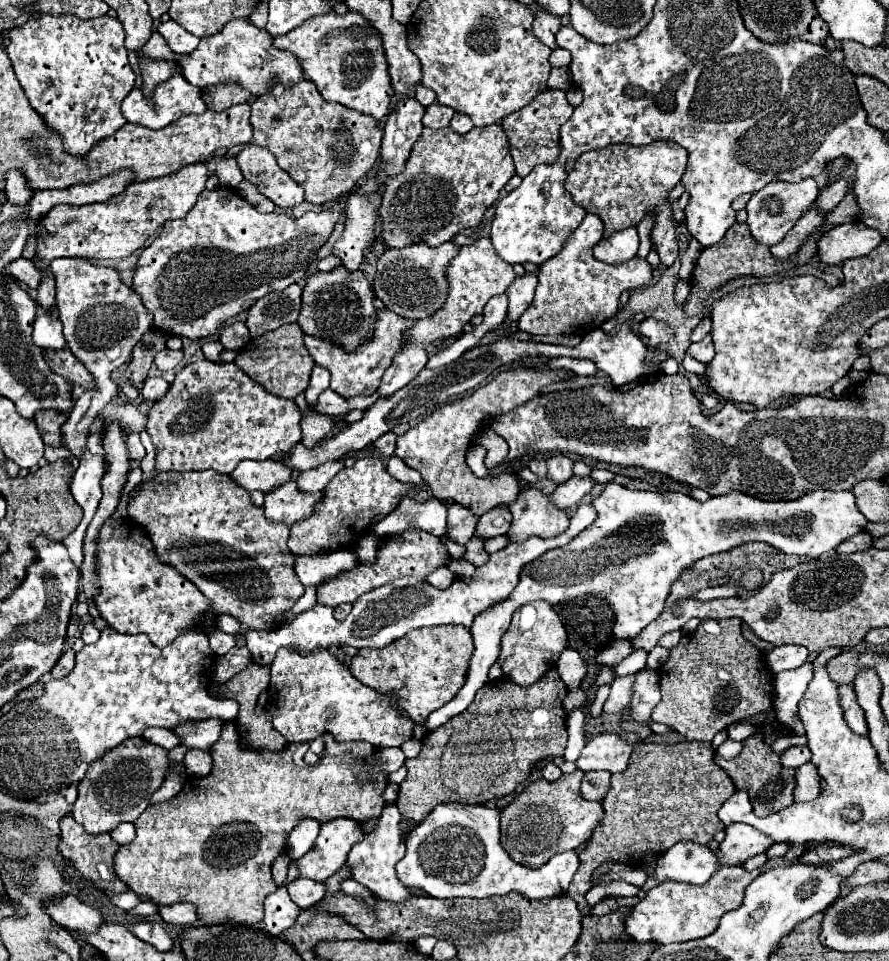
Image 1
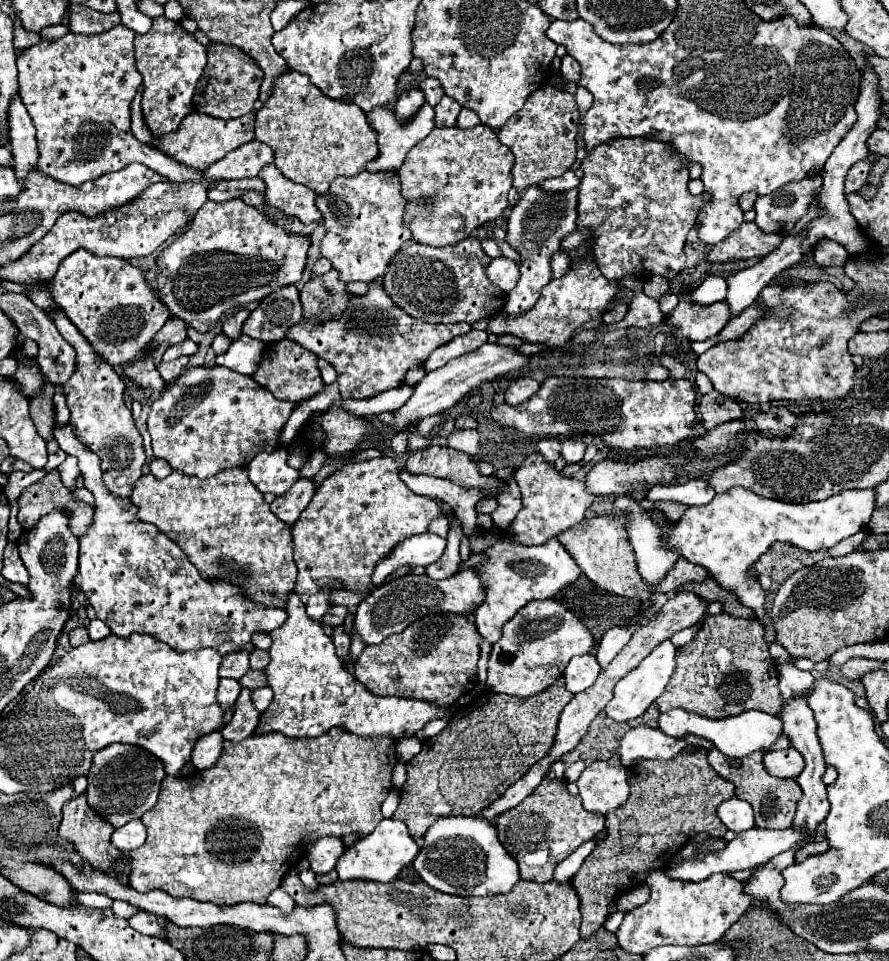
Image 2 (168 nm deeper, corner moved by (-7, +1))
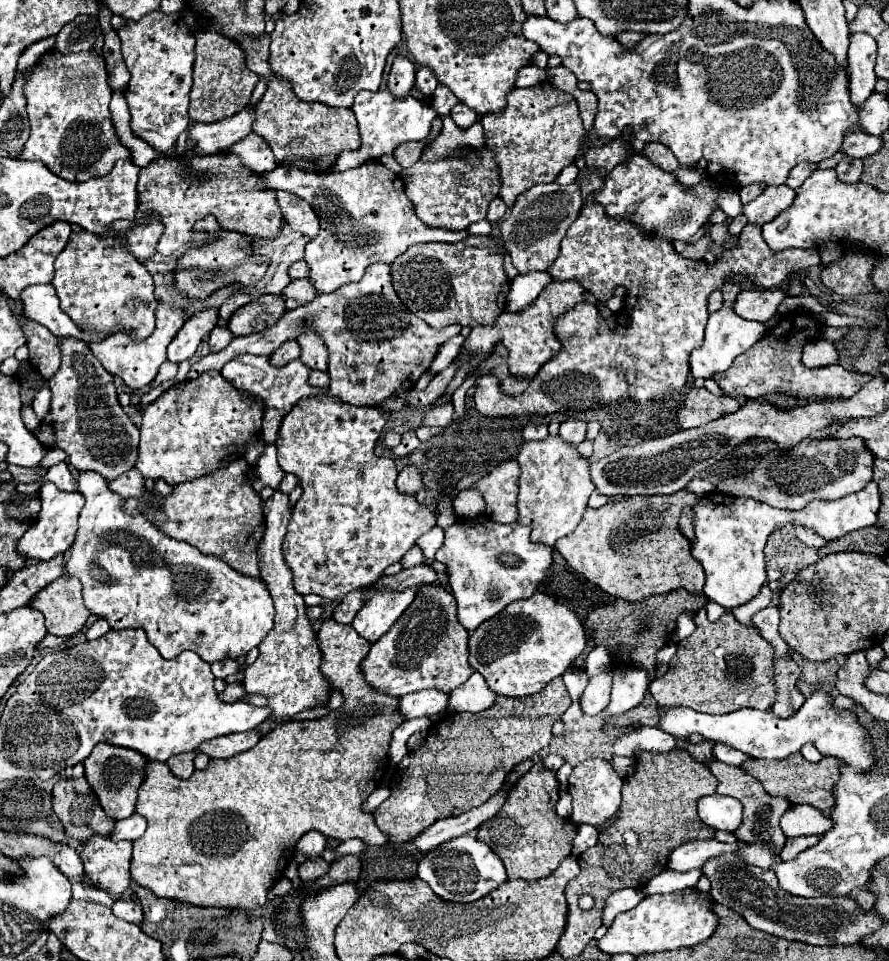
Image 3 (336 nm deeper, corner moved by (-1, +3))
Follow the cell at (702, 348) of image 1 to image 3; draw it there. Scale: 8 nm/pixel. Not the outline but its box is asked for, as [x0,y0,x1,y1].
[735,288,787,322]

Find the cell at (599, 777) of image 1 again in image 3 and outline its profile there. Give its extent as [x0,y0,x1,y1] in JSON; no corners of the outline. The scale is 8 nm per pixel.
[569,758,623,826]

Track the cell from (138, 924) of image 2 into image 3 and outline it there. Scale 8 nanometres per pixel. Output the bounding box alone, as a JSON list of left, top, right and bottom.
[113,900,143,924]

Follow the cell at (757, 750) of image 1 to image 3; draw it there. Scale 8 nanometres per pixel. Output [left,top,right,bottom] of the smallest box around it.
[709,760,791,850]

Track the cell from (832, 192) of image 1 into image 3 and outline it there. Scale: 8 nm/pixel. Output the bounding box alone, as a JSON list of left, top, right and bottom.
[835,158,863,184]

